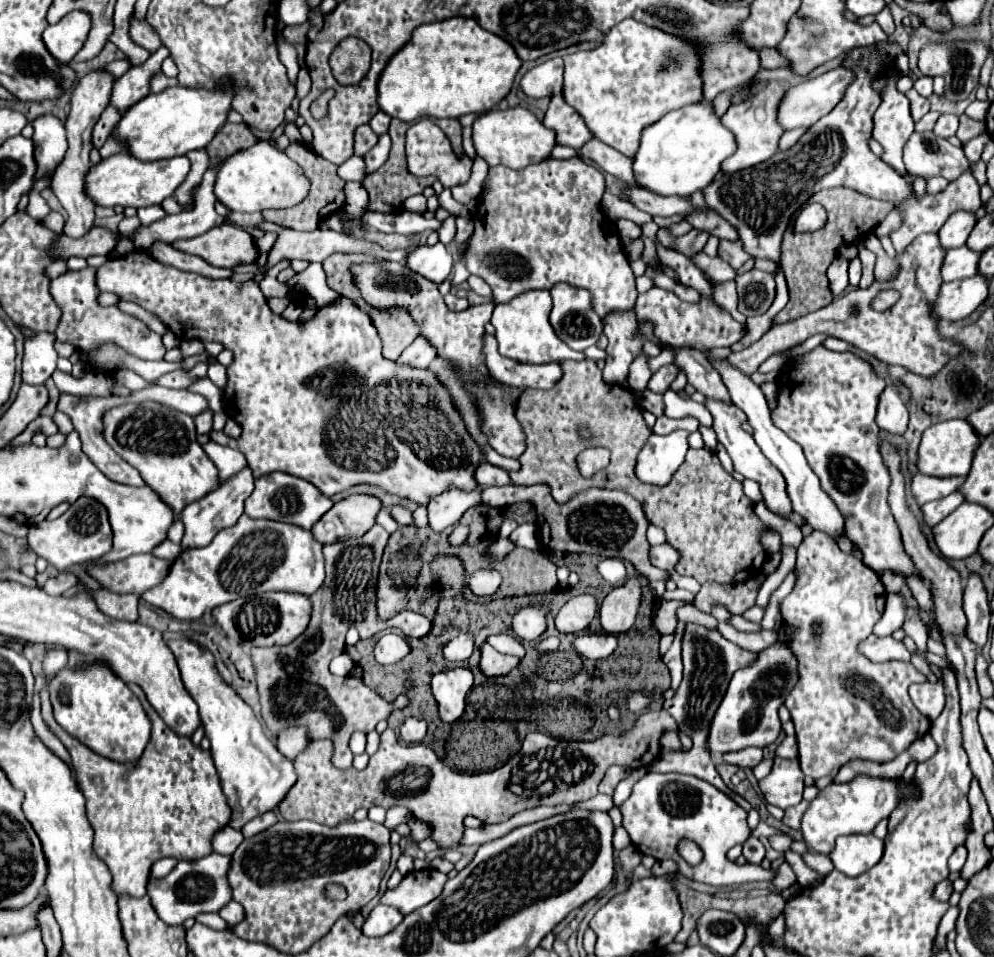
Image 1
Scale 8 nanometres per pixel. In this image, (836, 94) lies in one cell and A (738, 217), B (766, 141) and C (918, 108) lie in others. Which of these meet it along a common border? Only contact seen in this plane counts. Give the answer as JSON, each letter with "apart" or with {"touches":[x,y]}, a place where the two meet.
{"A":{"touches":[842,96]},"B":{"touches":[777,111]},"C":"apart"}

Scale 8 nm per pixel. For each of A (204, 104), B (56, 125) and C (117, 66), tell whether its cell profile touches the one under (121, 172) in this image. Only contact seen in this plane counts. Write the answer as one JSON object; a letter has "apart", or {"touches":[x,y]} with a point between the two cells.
{"A":{"touches":[153,161]},"B":"apart","C":"apart"}

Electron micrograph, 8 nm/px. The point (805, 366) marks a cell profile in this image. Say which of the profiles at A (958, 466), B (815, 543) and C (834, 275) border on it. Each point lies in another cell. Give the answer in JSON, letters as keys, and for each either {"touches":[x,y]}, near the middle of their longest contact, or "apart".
{"A":"apart","B":{"touches":[868,566]},"C":"apart"}

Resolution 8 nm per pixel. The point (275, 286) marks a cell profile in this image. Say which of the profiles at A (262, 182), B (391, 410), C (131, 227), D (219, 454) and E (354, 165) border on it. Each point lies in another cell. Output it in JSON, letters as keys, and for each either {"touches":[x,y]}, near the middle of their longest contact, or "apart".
{"A":"apart","B":{"touches":[262,291]},"C":"apart","D":"apart","E":"apart"}

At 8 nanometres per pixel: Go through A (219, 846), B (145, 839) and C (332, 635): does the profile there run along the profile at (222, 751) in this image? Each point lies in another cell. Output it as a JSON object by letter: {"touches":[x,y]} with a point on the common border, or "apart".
{"A":{"touches":[234,828]},"B":{"touches":[221,786]},"C":{"touches":[261,722]}}

